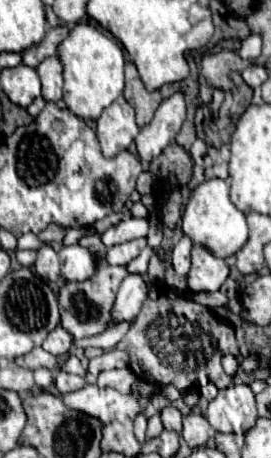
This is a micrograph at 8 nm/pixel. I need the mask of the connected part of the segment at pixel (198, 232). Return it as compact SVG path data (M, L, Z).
M209 179L197 185L191 193L191 199L185 205L183 211L183 233L193 239L193 243L203 245L217 257L229 257L237 253L249 237L247 221L243 211L239 211L231 199L229 199L229 183L223 179Z

